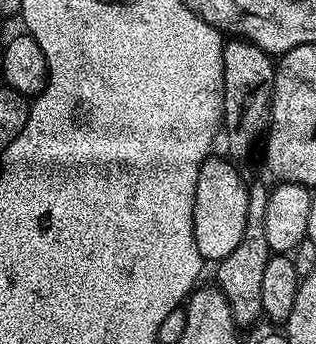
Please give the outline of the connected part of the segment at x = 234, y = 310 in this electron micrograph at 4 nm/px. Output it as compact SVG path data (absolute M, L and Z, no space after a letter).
M252 184L249 189L249 211L245 219L245 235L241 243L237 243L234 251L229 251L223 261L218 262L215 273L217 288L225 295L227 306L236 326L251 325L263 317L261 307L261 282L265 275L265 263L273 256L269 243L265 239L265 203L268 186Z

